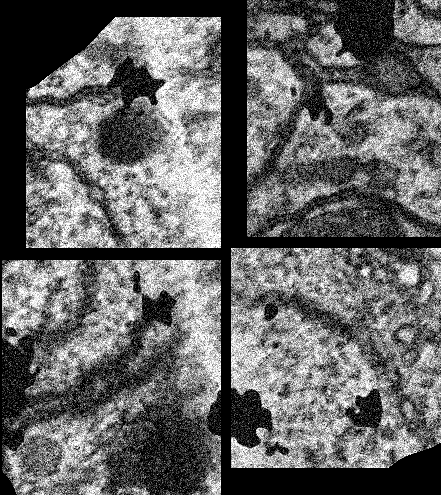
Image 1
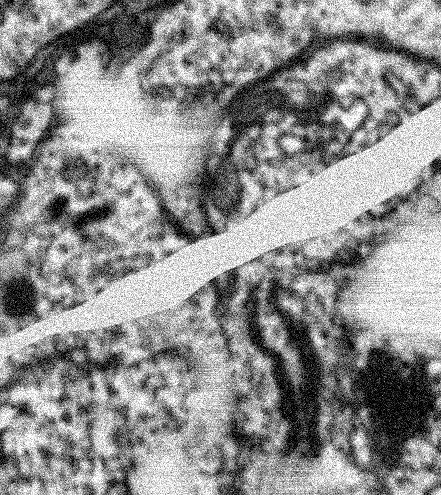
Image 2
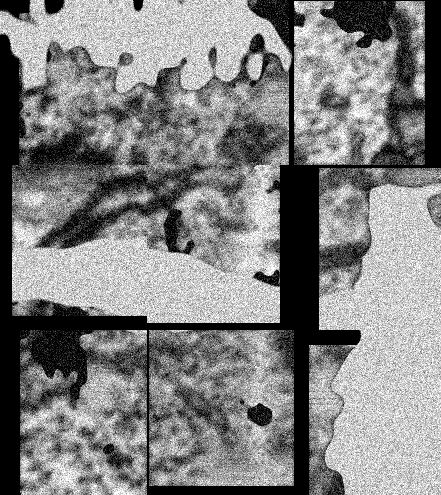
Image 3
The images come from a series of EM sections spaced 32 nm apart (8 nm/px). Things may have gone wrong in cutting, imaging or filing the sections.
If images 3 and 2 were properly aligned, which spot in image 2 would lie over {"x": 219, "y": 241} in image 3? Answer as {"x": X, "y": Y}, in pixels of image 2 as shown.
{"x": 157, "y": 230}

